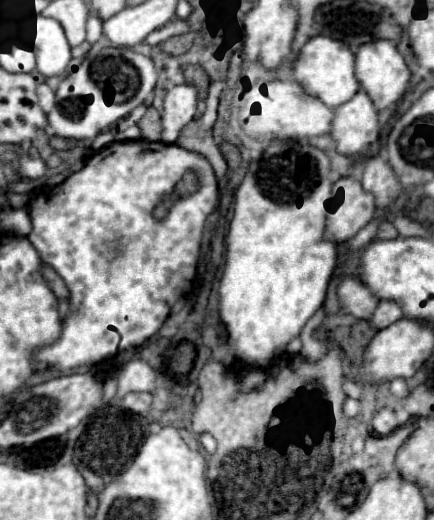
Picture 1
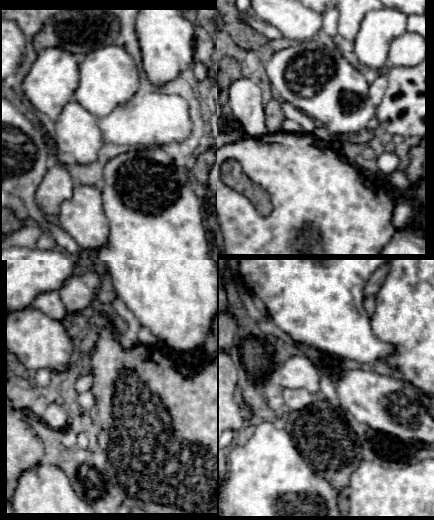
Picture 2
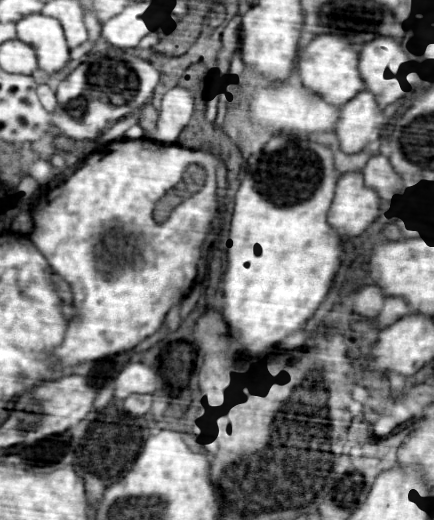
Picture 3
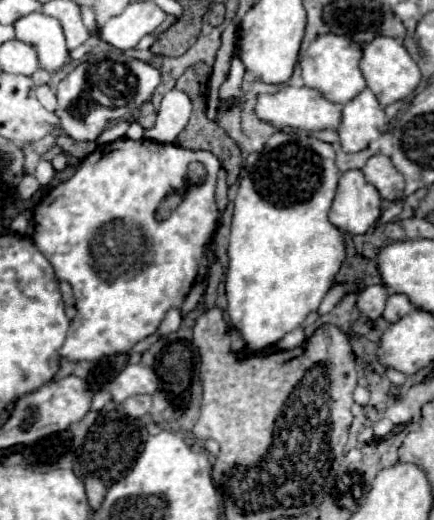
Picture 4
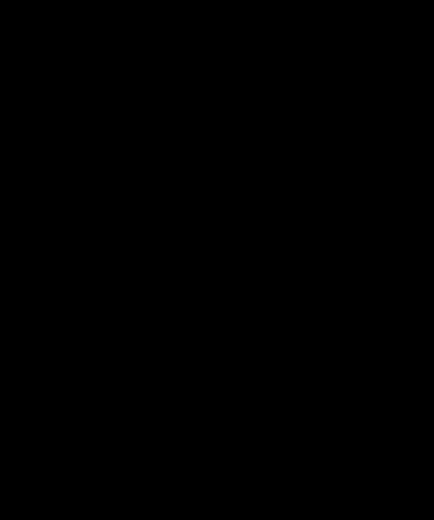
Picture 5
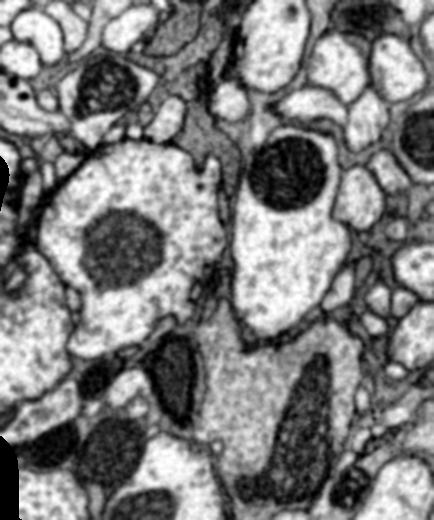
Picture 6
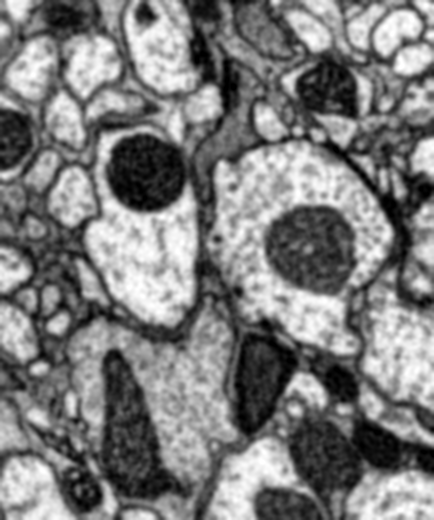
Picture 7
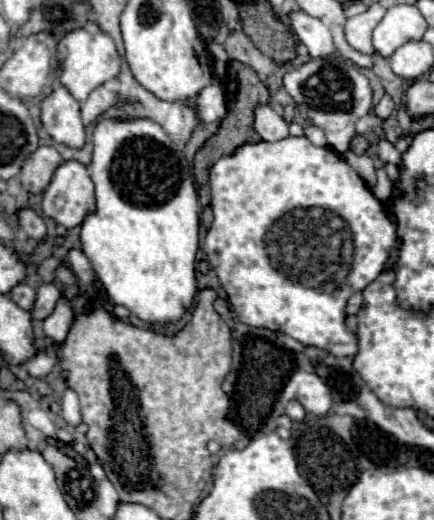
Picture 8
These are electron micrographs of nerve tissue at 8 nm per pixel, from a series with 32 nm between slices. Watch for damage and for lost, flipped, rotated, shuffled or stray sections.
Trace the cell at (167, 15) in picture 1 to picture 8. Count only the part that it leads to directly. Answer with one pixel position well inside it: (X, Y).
(310, 32)

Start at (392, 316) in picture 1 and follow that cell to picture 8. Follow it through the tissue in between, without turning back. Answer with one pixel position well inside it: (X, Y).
(22, 295)

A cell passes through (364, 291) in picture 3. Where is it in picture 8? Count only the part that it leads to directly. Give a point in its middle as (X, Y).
(46, 294)

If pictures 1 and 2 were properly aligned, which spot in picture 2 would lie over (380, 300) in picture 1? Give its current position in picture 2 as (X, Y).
(59, 292)

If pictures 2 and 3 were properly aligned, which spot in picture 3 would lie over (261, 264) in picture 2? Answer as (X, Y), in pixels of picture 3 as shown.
(173, 269)

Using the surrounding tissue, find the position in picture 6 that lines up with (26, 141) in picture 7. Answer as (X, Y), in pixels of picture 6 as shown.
(407, 141)

